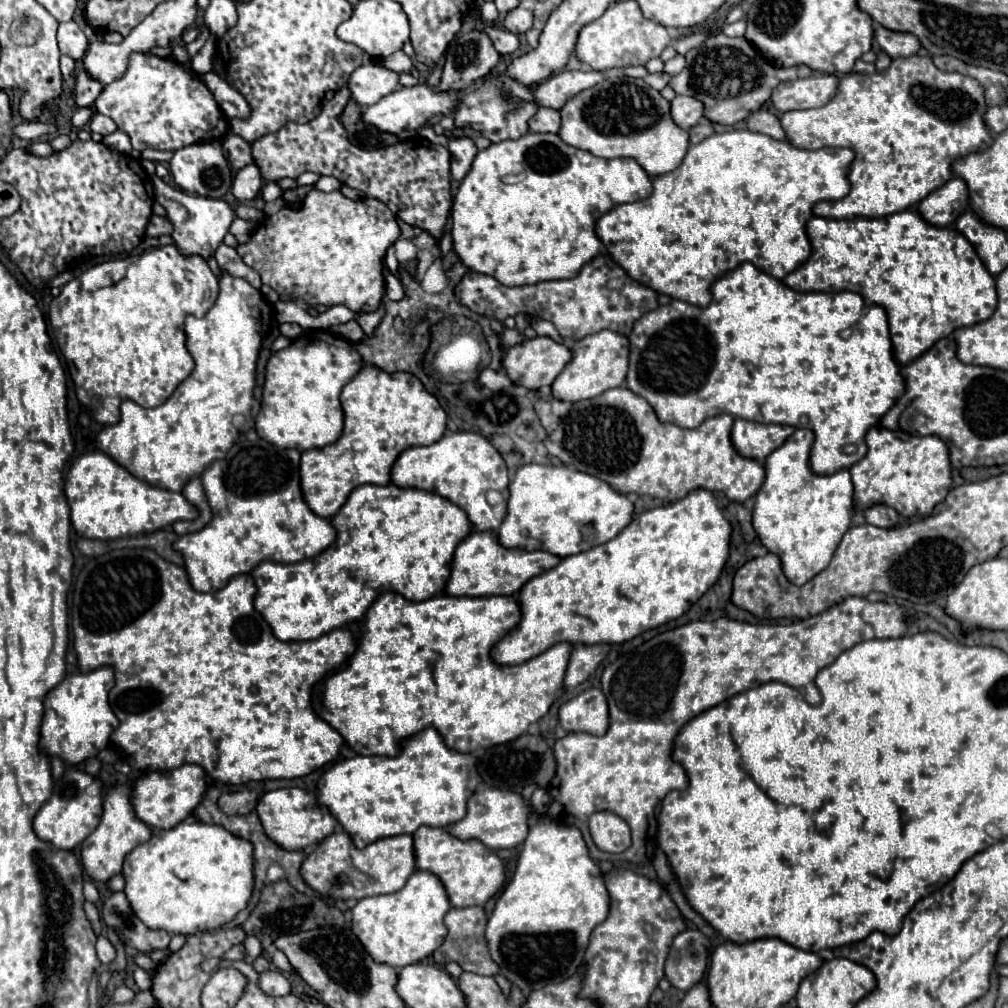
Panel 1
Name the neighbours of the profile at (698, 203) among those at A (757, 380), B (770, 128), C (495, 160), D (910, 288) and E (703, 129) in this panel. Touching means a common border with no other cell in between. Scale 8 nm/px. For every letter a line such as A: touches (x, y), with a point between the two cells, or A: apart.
A: touches (723, 275)
B: touches (764, 134)
C: touches (614, 207)
D: touches (810, 251)
E: touches (703, 139)

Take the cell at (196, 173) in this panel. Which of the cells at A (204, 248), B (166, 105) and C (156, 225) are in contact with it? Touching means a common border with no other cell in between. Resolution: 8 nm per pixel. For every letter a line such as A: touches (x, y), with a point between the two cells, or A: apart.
A: touches (199, 194)
B: touches (196, 143)
C: apart

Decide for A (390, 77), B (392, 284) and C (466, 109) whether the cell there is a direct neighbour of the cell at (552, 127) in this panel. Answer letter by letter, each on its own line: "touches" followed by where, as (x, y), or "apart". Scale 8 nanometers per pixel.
A: apart
B: apart
C: touches (529, 119)

